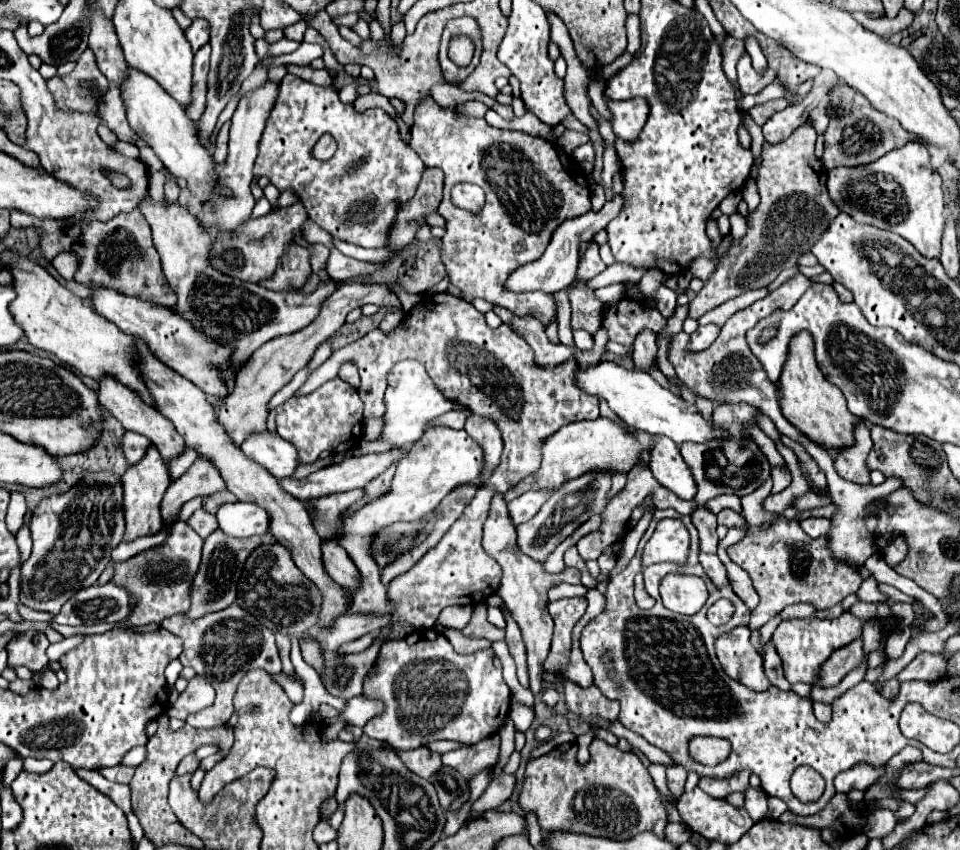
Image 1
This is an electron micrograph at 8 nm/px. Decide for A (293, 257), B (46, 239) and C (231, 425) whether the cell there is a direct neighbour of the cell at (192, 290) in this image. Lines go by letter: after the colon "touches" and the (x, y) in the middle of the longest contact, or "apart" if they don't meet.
A: touches (277, 291)
B: touches (163, 270)
C: touches (282, 335)

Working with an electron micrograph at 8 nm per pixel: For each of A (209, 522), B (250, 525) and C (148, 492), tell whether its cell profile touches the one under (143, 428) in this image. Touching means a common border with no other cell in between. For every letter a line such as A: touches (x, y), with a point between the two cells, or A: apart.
A: apart
B: apart
C: touches (159, 454)

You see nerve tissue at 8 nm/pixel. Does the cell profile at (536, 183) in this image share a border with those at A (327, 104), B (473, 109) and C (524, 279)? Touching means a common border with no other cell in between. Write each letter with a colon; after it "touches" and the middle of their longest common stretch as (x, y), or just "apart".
A: touches (417, 154)
B: touches (468, 114)
C: touches (538, 259)

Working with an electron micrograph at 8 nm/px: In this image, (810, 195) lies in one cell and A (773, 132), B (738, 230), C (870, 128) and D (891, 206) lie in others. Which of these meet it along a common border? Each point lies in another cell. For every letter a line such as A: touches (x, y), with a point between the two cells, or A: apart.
A: touches (787, 137)
B: touches (745, 232)
C: touches (823, 165)
D: touches (829, 194)

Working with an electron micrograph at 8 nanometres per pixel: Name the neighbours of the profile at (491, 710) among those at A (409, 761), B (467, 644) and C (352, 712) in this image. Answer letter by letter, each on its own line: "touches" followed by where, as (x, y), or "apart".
A: touches (409, 749)
B: touches (458, 651)
C: touches (377, 699)

